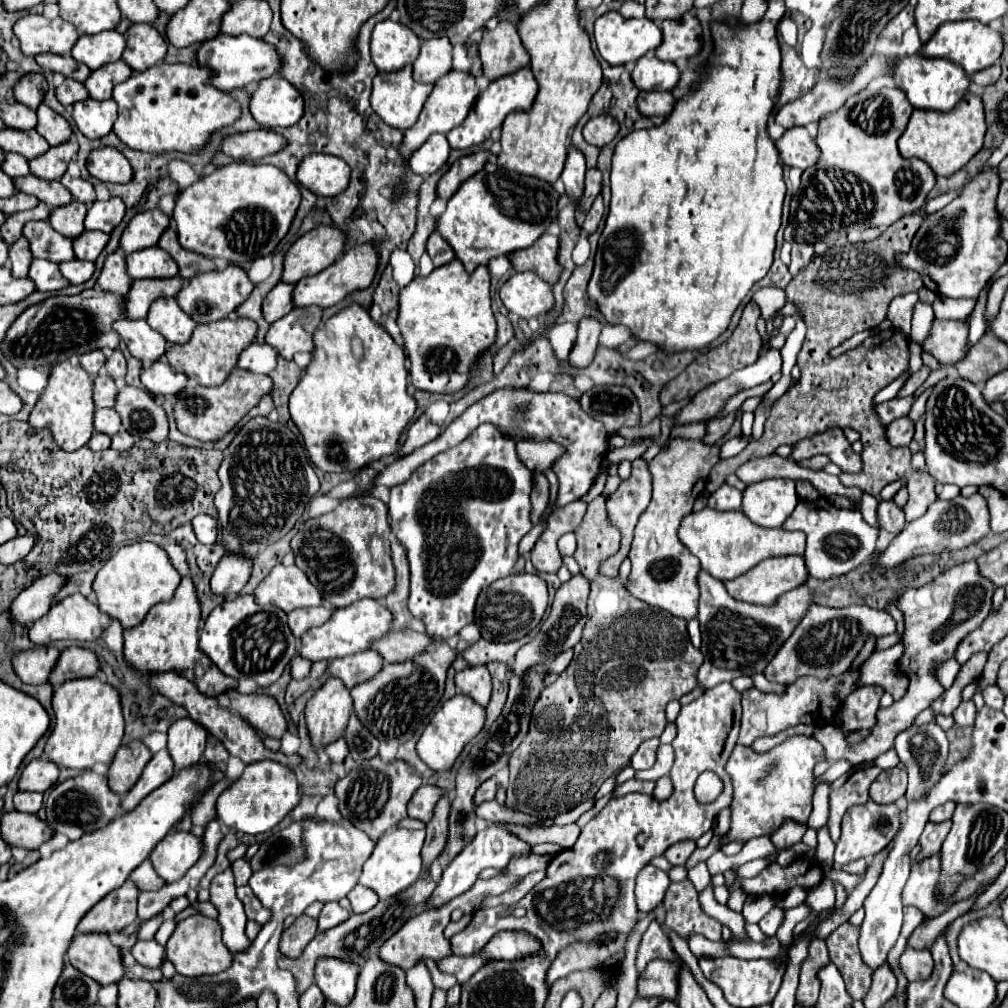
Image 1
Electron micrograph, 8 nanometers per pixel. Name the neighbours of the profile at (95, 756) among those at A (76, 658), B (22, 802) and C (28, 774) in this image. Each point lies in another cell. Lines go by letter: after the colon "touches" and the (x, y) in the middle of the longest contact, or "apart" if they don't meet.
A: touches (76, 678)
B: apart
C: touches (51, 760)

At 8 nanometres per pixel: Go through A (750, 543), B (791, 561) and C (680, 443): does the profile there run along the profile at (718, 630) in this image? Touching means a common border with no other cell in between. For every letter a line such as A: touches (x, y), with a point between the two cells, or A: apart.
A: touches (711, 575)
B: touches (760, 604)
C: touches (698, 591)

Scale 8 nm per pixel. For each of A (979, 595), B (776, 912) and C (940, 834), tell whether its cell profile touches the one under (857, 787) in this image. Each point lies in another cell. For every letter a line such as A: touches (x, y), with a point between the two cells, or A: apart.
A: touches (863, 764)
B: apart
C: apart

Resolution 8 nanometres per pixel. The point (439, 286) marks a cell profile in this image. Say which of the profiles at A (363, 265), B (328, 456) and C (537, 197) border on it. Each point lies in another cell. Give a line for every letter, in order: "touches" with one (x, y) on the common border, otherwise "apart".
A: apart
B: touches (406, 354)
C: touches (461, 263)

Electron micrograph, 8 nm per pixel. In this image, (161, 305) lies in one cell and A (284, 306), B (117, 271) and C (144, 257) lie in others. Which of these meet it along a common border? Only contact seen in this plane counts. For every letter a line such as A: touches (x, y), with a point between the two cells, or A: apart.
A: apart
B: apart
C: apart

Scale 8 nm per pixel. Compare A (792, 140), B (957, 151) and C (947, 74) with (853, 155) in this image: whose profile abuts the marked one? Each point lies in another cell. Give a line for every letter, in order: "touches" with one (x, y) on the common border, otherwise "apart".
A: touches (819, 155)
B: touches (913, 157)
C: touches (907, 96)

